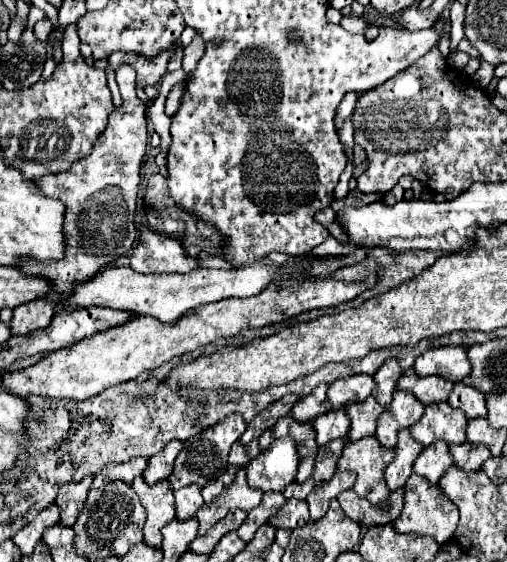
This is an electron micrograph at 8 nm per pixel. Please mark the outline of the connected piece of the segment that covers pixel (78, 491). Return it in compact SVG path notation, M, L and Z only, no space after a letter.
M84 477L78 483L66 483L60 487L58 497L56 497L56 505L60 507L60 523L58 525L72 527L72 523L76 521L76 515L80 513L80 507L84 505L90 483L92 483L92 477Z

